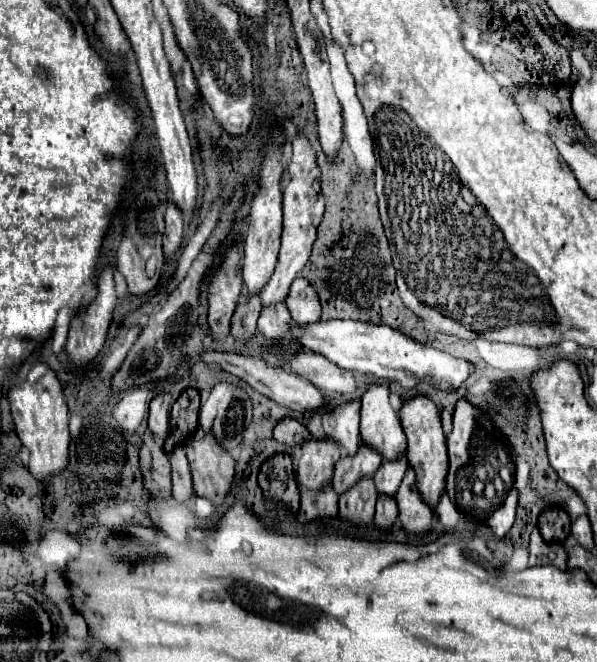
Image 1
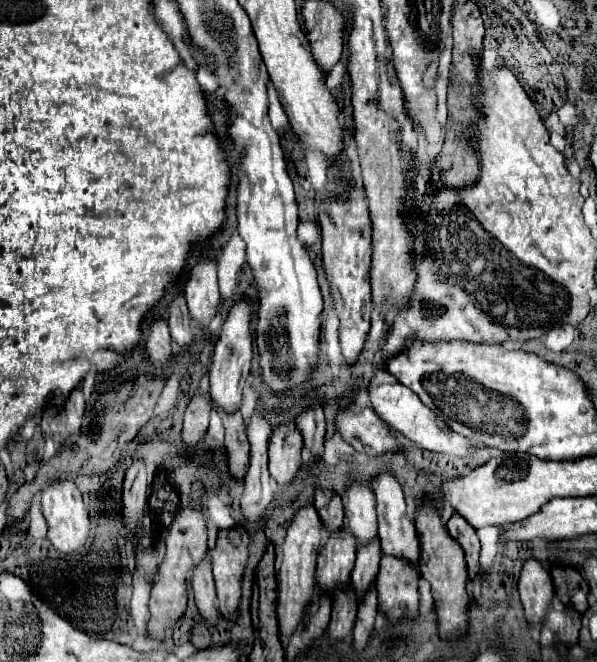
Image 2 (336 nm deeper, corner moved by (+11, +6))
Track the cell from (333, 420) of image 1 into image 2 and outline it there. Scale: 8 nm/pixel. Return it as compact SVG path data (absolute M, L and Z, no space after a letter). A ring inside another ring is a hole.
M351 483L345 493L345 525L357 537L357 545L377 537L375 495L367 483Z

